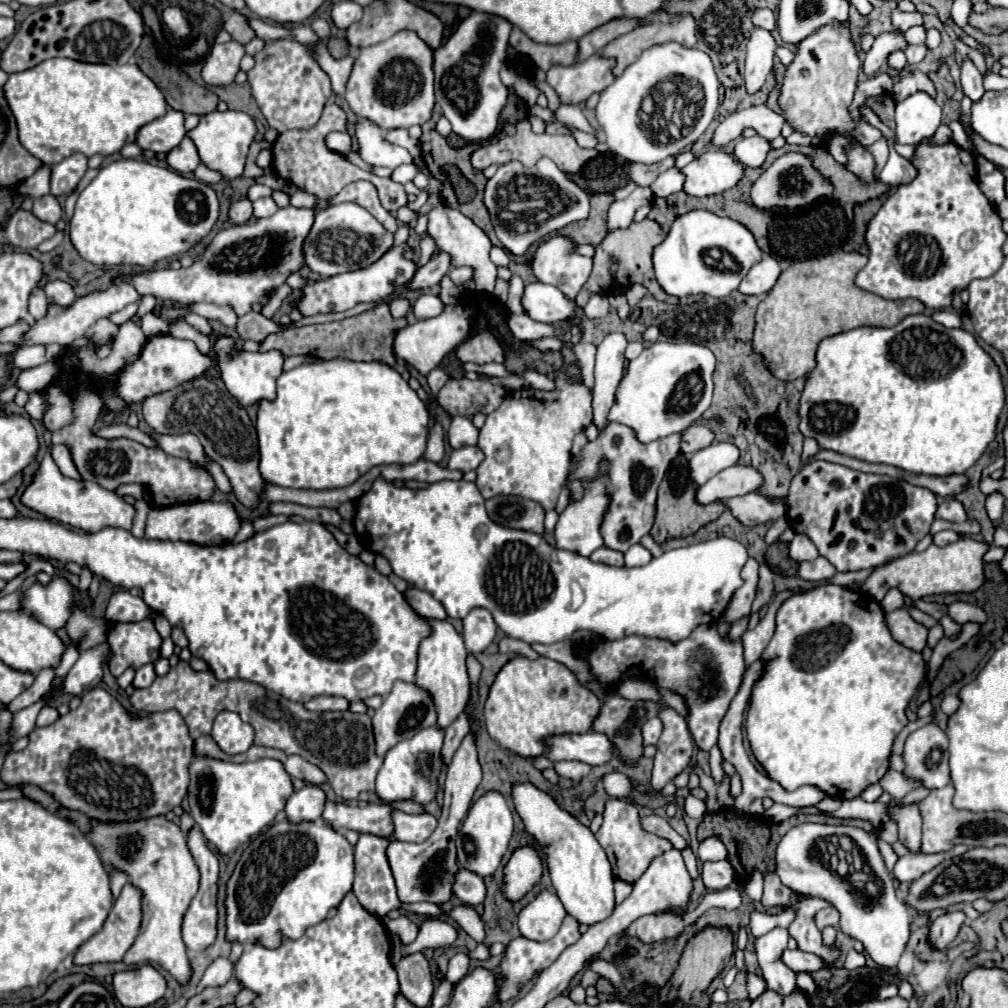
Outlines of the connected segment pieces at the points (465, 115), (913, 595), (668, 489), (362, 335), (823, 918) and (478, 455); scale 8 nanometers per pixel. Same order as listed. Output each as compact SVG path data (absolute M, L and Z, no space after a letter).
M472 12L466 20L460 22L456 32L446 40L446 44L436 48L434 54L432 54L436 100L442 106L442 114L450 120L452 132L462 136L464 140L484 142L484 140L488 140L490 136L496 134L500 110L504 108L506 96L508 96L508 90L500 82L498 72L500 72L500 68L504 66L504 60L506 60L506 46L508 46L510 30L512 30L512 24L504 18L500 18L500 16L492 16L492 14L484 14L484 12Z
M960 538L958 542L952 542L944 548L930 544L924 552L910 552L902 558L896 558L884 566L878 566L870 578L864 582L862 590L876 598L878 602L886 596L890 588L902 588L902 594L910 600L920 600L924 596L934 594L954 594L954 592L974 592L984 582L984 552L988 544L972 540L972 538Z
M680 454L668 474L664 476L660 488L658 488L658 502L656 502L656 522L650 530L650 536L654 538L654 542L662 544L670 538L682 538L682 536L692 536L696 534L702 526L710 524L712 520L718 520L722 516L722 512L726 510L726 506L722 502L714 502L714 504L708 504L708 506L700 506L696 504L694 500L694 484L690 482L688 478L688 462L686 462L686 456Z
M378 304L372 310L366 310L358 316L342 318L336 322L326 324L310 324L310 326L296 326L288 330L280 330L270 334L262 344L260 350L280 350L284 356L294 354L310 354L316 358L350 358L350 360L380 360L386 364L394 364L392 354L392 340L396 330L404 328L406 320L394 320L390 316L388 304Z
M828 906L828 908L816 912L814 922L816 922L816 926L818 926L820 930L824 930L826 926L838 926L838 922L840 922L840 912L836 912L836 908Z
M464 446L464 448L452 450L450 460L448 460L448 468L468 472L468 470L476 470L482 460L484 460L484 454L478 446Z

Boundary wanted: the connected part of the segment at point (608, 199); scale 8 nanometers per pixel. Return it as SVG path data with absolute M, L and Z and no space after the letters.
M594 194L590 198L590 204L592 204L590 216L586 220L576 222L576 224L568 224L568 228L562 230L564 236L568 236L576 244L594 244L594 246L598 246L604 240L604 236L608 234L606 212L608 212L612 202L614 202L612 194Z

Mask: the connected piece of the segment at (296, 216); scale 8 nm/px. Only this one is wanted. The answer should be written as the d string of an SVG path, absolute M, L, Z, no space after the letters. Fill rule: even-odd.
M282 208L270 218L260 218L256 222L248 222L242 226L230 226L226 230L220 230L216 238L210 242L206 254L198 258L190 268L180 270L152 270L144 274L120 274L112 278L114 284L118 282L130 282L142 296L154 294L162 302L174 302L174 304L192 304L192 302L214 302L214 304L230 304L238 316L244 316L250 312L252 302L266 304L270 298L270 292L284 284L290 272L296 272L300 266L304 266L302 256L302 242L314 222L314 210L308 208ZM270 238L272 242L272 256L266 260L260 260L258 264L246 264L246 242Z

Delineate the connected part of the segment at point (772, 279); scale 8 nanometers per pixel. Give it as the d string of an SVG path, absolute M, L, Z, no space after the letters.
M764 254L764 260L760 260L760 264L754 264L750 268L746 278L738 286L738 290L742 294L748 294L748 296L750 294L756 294L756 296L758 294L768 294L774 288L780 274L782 274L780 264L772 256Z

